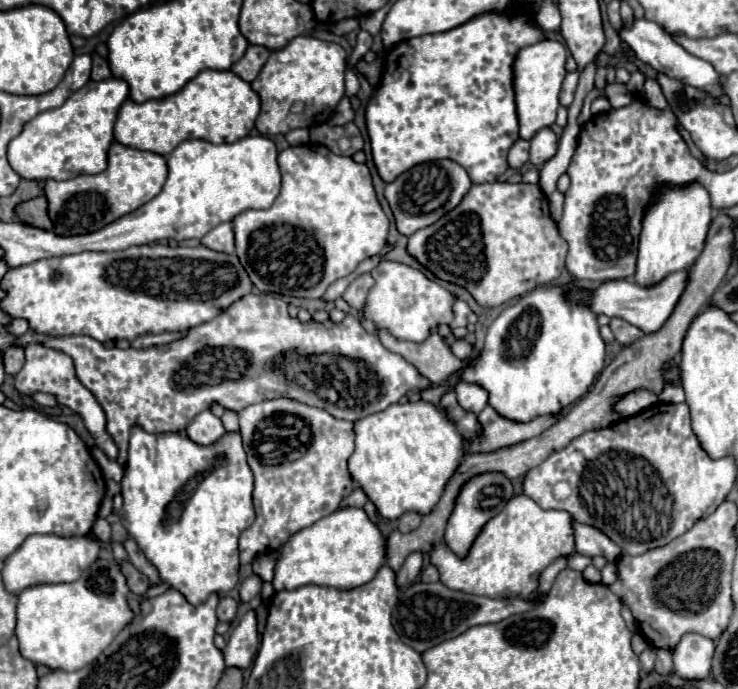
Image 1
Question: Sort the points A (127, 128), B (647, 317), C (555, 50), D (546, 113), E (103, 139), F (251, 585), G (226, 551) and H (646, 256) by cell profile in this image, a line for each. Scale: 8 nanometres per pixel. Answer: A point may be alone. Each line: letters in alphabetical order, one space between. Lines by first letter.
A
B
C D
E
F
G
H

